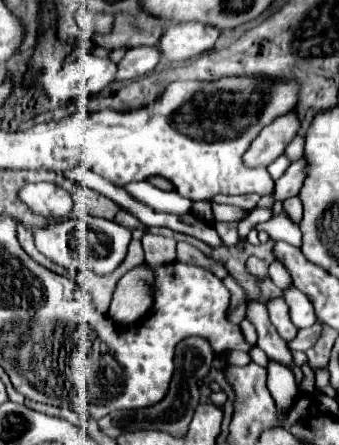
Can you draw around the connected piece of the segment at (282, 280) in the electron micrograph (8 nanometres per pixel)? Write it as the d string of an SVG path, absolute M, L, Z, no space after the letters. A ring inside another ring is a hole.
M275 260L275 262L269 266L269 276L271 276L273 283L281 289L286 289L293 284L287 268L285 268L279 260Z

